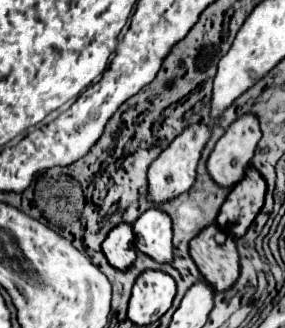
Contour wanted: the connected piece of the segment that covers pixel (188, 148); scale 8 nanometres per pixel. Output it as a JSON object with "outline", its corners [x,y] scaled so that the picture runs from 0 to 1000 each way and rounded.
{"outline":[[[667,378],[632,415],[611,421],[611,433],[533,494],[533,506],[519,512],[519,585],[526,585],[526,610],[533,616],[582,616],[639,585],[653,585],[688,543],[688,506],[702,494],[709,457],[723,445],[723,433],[744,415],[744,378]]]}

